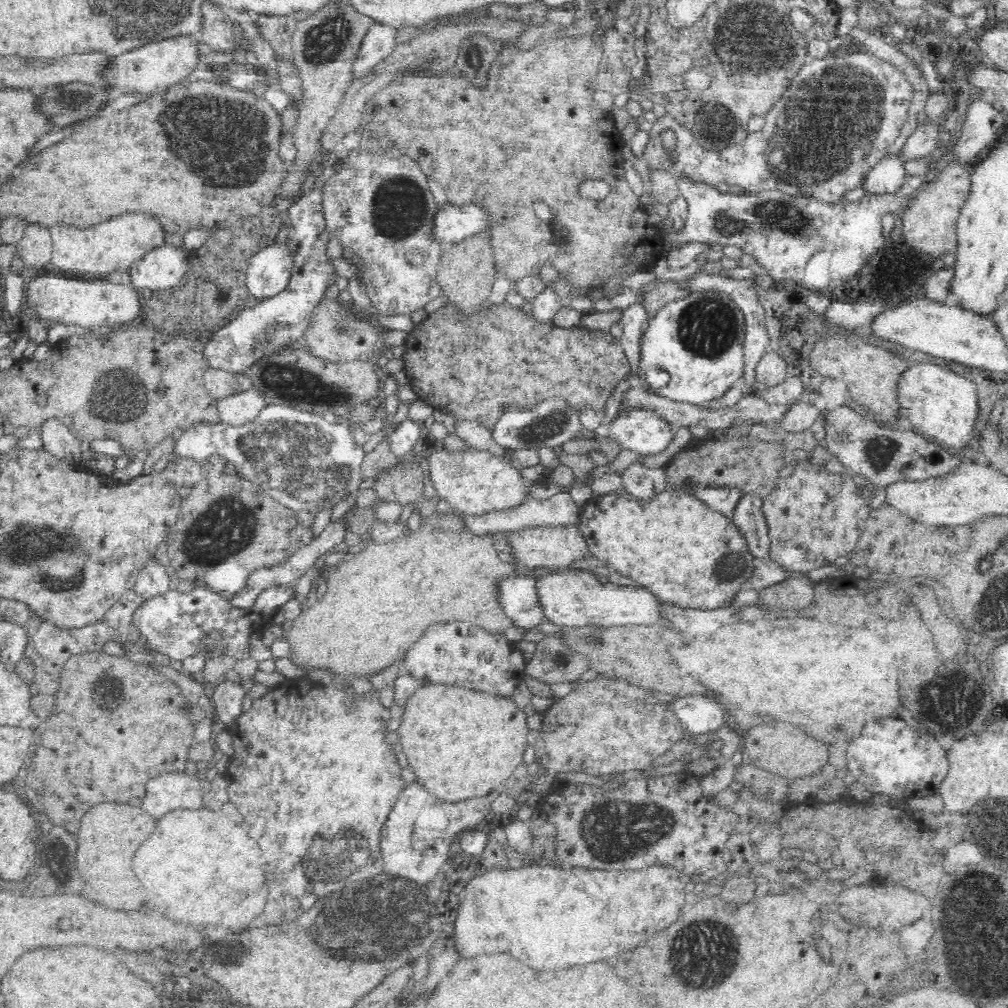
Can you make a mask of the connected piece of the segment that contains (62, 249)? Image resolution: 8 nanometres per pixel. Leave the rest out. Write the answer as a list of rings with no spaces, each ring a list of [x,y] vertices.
[[[124,214],[118,218],[112,218],[110,222],[94,224],[88,228],[78,228],[76,224],[66,224],[57,222],[50,226],[52,228],[52,238],[54,238],[54,252],[52,252],[52,262],[60,272],[72,272],[72,274],[112,274],[120,269],[130,270],[131,266],[146,252],[152,248],[150,246],[160,246],[165,242],[165,232],[162,232],[160,224],[148,216],[148,214]]]

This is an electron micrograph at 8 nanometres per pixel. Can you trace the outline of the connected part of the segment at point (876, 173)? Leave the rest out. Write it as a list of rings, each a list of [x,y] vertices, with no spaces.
[[[901,152],[888,154],[878,162],[878,165],[866,178],[866,186],[862,186],[865,192],[895,194],[904,183],[906,176],[905,156]]]

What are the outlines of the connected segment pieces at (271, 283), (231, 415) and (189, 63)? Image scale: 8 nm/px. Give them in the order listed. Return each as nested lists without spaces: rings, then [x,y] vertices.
[[[270,243],[251,256],[247,273],[250,294],[264,300],[286,290],[294,271],[294,251],[288,243]]]
[[[250,386],[245,391],[239,391],[231,395],[217,399],[217,409],[221,421],[252,422],[258,416],[258,410],[264,406],[262,394]]]
[[[188,33],[146,43],[146,46],[135,47],[126,54],[117,55],[116,58],[111,57],[109,64],[114,64],[114,68],[108,66],[106,74],[103,75],[110,78],[107,82],[110,82],[112,86],[124,88],[124,90],[116,90],[118,96],[122,92],[144,94],[144,96],[164,92],[170,86],[186,80],[200,63],[200,44],[202,42],[199,39],[198,33]]]

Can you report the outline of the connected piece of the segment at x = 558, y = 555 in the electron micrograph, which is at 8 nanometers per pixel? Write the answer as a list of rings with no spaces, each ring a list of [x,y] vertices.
[[[577,524],[574,525],[546,525],[546,526],[530,526],[525,530],[518,530],[514,534],[514,538],[509,540],[512,548],[515,550],[515,560],[522,562],[530,568],[558,567],[568,568],[570,564],[578,562],[578,558],[582,556],[590,556],[592,552],[586,550],[586,538],[582,534]]]

